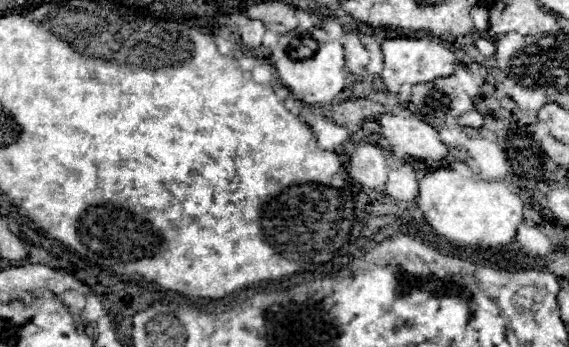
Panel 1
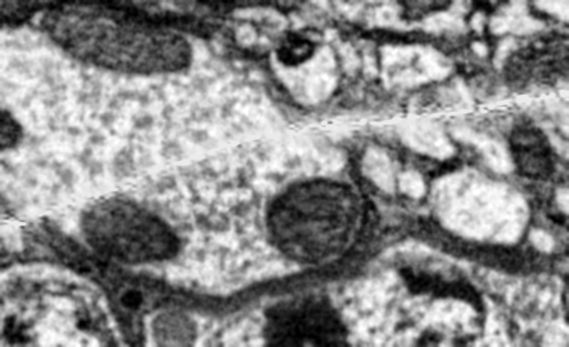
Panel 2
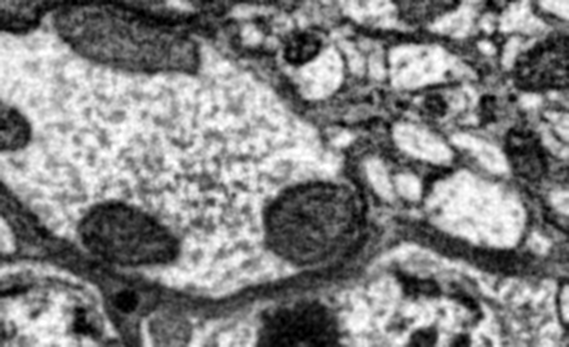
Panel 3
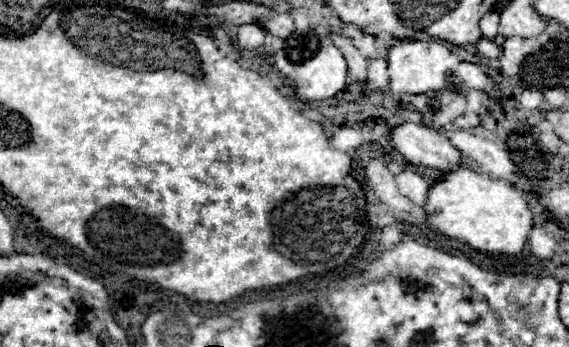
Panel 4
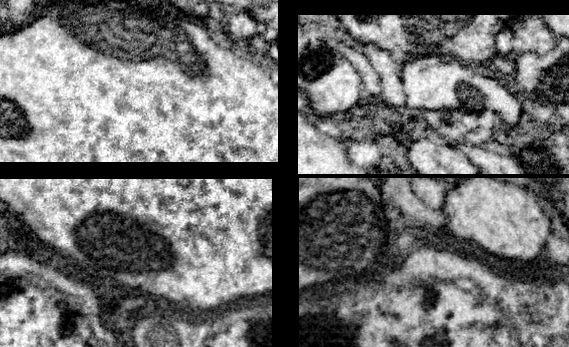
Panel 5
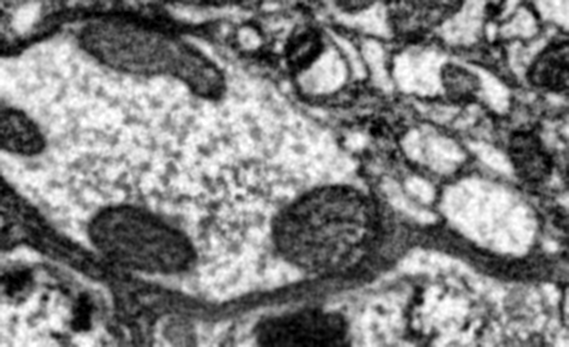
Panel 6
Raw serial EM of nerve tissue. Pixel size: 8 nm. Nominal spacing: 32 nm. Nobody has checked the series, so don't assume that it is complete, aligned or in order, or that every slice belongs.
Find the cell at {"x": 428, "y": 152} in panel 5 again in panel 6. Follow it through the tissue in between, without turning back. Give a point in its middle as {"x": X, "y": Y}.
{"x": 441, "y": 154}

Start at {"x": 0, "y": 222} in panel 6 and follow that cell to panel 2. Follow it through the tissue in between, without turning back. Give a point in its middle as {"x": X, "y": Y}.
{"x": 13, "y": 239}

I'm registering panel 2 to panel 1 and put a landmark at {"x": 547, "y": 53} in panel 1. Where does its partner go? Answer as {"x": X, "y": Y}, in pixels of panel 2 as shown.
{"x": 541, "y": 55}

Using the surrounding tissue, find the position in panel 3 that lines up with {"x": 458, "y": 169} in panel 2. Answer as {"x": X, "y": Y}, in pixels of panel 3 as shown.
{"x": 452, "y": 171}

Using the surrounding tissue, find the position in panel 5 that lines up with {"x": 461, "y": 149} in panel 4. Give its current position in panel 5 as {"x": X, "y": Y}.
{"x": 474, "y": 164}

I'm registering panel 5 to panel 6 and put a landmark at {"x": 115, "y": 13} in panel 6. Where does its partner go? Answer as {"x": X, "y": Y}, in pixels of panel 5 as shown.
{"x": 108, "y": 1}

